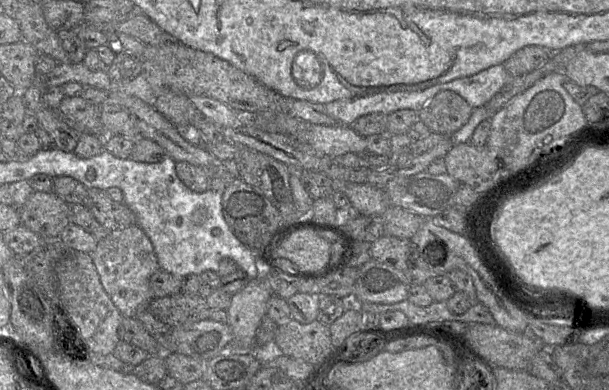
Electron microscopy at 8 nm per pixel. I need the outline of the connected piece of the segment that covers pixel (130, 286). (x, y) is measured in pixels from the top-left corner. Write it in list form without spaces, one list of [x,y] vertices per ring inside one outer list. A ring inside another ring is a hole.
[[[138,225],[108,232],[97,240],[96,248],[90,253],[103,288],[123,317],[135,317],[142,309],[148,309],[151,300],[150,277],[160,269],[153,244]]]

